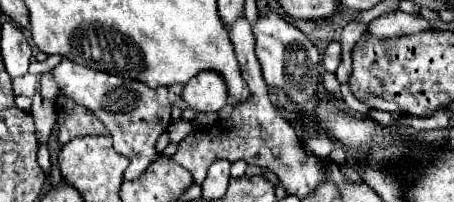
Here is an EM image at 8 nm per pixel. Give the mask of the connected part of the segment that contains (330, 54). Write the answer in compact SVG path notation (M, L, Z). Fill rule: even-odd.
M331 41L325 49L325 55L323 55L323 67L329 71L329 73L335 73L337 67L339 67L339 61L341 61L341 43L339 41Z

